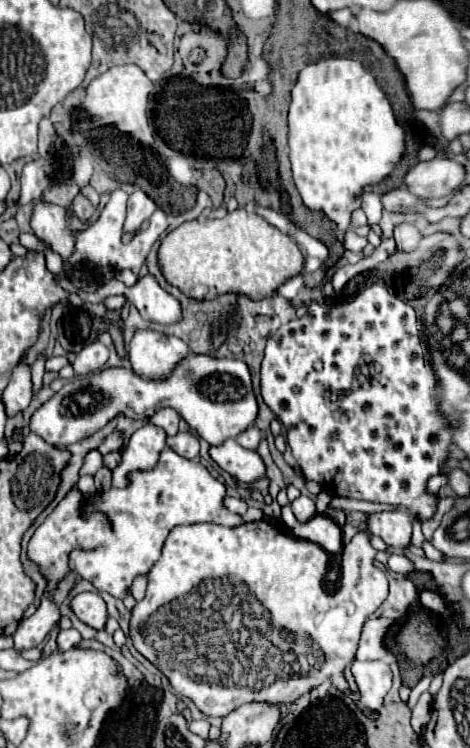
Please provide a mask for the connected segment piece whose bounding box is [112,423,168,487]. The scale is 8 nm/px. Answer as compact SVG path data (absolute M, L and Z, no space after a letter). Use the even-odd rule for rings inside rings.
M146 423L142 429L132 433L128 445L122 449L120 463L112 469L112 485L124 487L126 473L138 469L152 469L158 463L160 451L166 447L166 433L164 429L156 427L154 423Z

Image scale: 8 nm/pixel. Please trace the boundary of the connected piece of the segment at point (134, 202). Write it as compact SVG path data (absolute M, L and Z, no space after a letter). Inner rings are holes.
M136 189L128 199L128 215L124 221L124 231L126 233L138 231L154 211L156 211L156 203L142 189Z

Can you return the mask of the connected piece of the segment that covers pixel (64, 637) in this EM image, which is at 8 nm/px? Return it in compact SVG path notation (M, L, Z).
M68 629L68 631L60 631L58 633L58 649L56 651L68 651L72 647L76 647L80 643L80 633L76 629Z

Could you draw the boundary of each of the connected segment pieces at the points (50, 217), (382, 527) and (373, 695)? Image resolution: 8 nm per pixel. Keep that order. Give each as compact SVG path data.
M36 203L32 211L32 231L34 235L44 241L50 251L68 259L74 251L72 231L66 221L66 209L50 203Z
M382 511L368 517L368 529L386 541L392 551L406 549L412 539L412 515L408 511Z
M354 661L352 673L362 695L362 703L370 709L380 709L392 685L390 667L382 661Z

